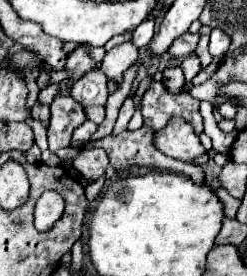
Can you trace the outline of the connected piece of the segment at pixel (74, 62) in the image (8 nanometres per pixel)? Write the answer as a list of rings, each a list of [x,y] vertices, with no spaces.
[[[81,45],[73,53],[69,53],[67,55],[67,69],[65,69],[65,71],[69,71],[69,77],[67,77],[69,89],[77,79],[81,79],[91,69],[95,69],[95,65],[87,53],[87,45]]]

